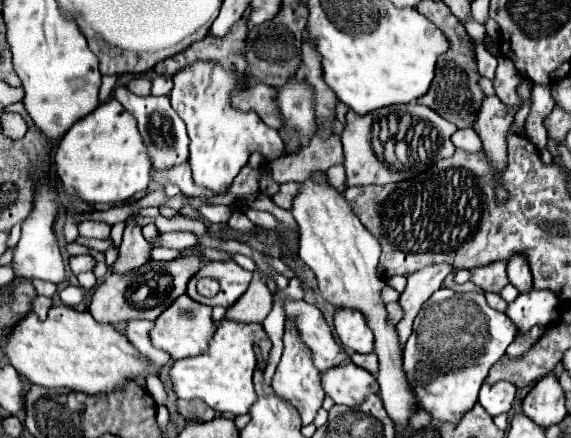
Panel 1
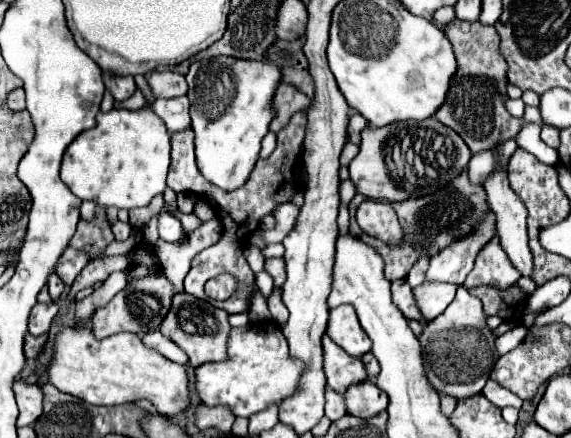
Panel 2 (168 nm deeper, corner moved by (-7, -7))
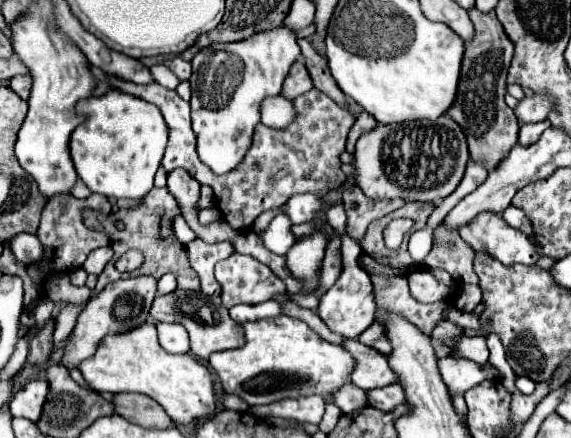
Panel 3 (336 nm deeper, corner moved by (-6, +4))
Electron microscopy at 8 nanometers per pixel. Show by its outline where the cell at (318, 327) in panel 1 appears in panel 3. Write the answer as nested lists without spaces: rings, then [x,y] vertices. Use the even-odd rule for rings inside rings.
[[[344,340],[342,348],[350,352],[350,356],[356,362],[354,370],[350,372],[350,382],[354,386],[370,390],[370,388],[380,388],[390,382],[396,382],[394,374],[386,364],[386,356],[374,352],[372,348],[366,348],[358,340]]]

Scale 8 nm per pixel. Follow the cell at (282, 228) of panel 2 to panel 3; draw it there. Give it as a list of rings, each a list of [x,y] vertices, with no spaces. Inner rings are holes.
[[[294,194],[286,202],[286,214],[292,224],[310,222],[316,216],[318,208],[320,208],[320,204],[314,194]]]

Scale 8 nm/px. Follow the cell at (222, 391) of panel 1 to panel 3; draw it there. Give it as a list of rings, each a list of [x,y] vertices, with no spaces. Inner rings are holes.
[[[276,316],[268,320],[256,320],[256,322],[244,322],[244,338],[246,344],[236,350],[226,352],[214,352],[208,358],[208,368],[218,376],[222,390],[226,394],[240,396],[246,404],[272,404],[282,398],[294,398],[294,396],[310,396],[318,394],[328,400],[328,396],[338,390],[342,384],[350,382],[350,368],[354,368],[354,360],[336,344],[330,344],[322,340],[316,332],[312,332],[304,322],[288,318],[288,316]]]

